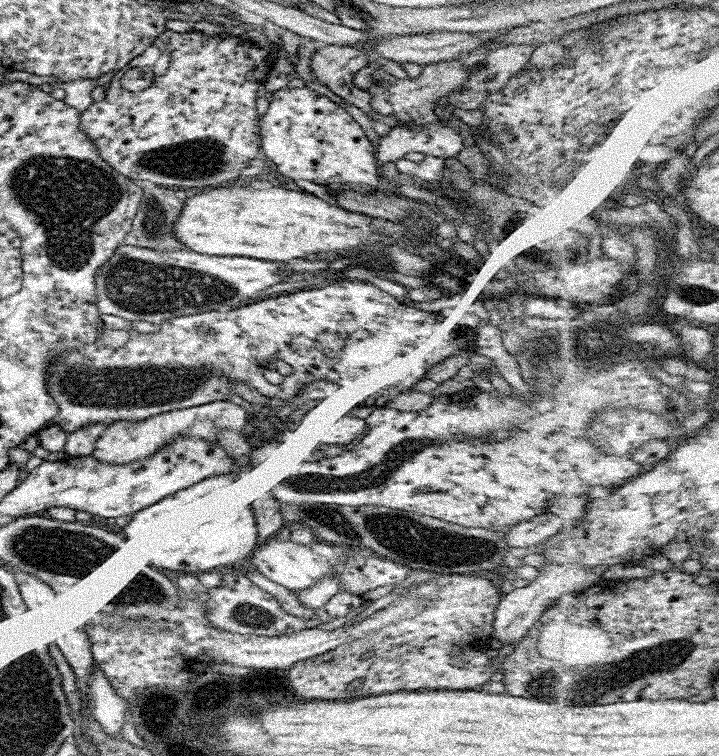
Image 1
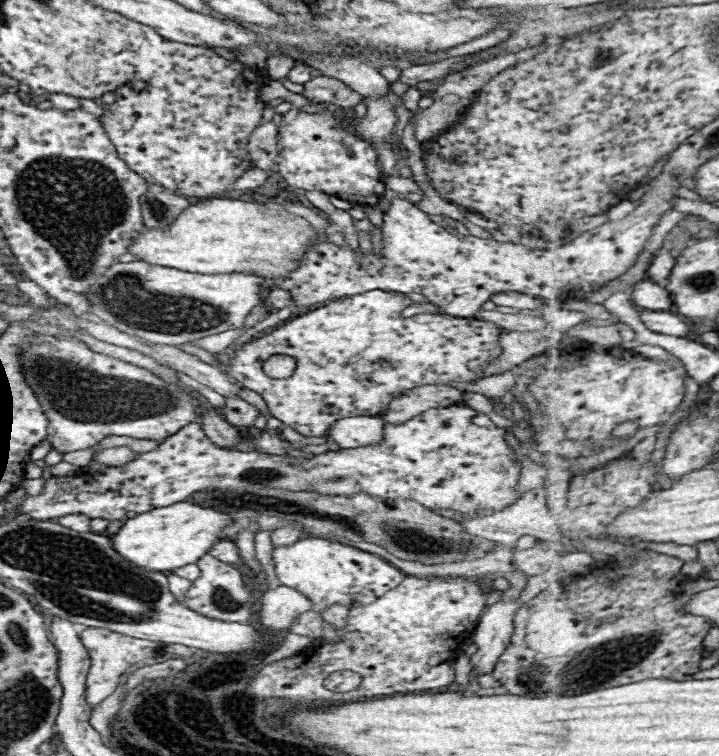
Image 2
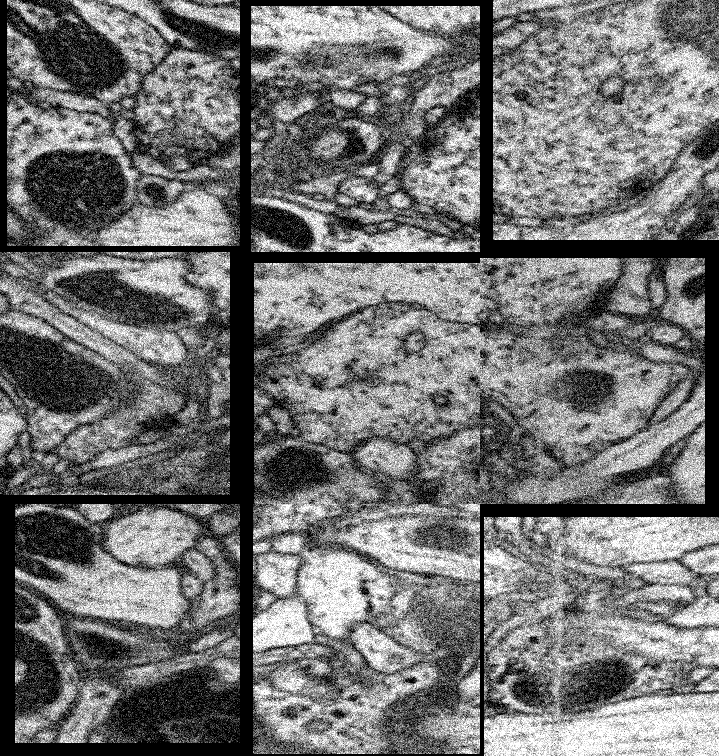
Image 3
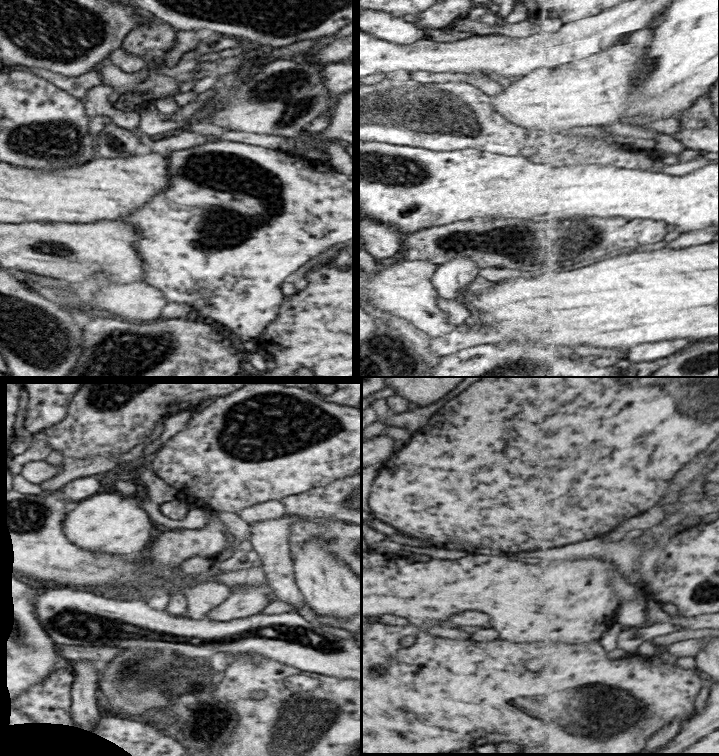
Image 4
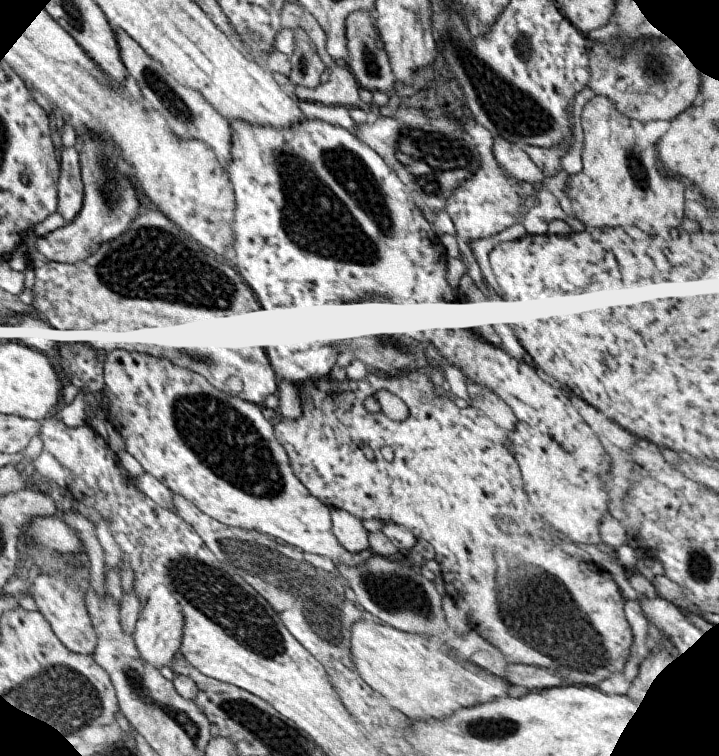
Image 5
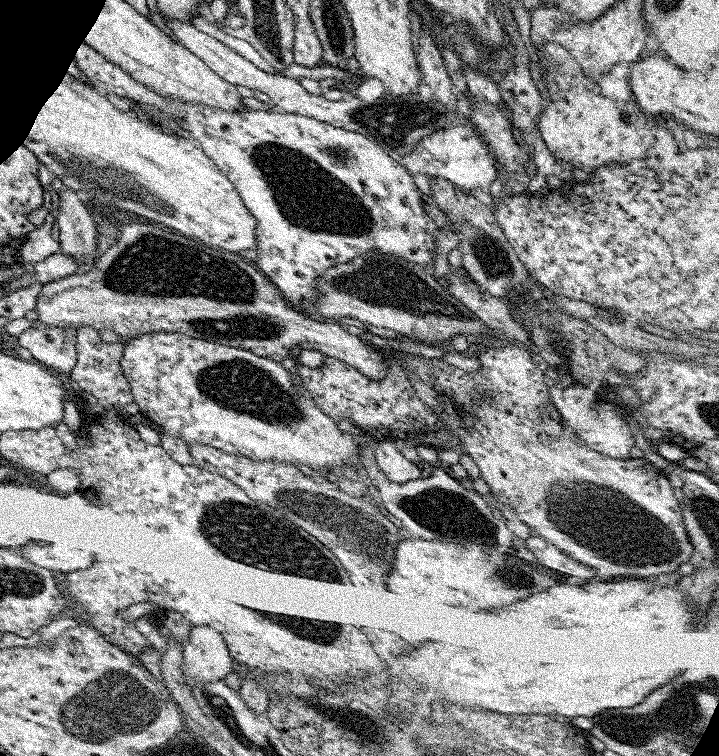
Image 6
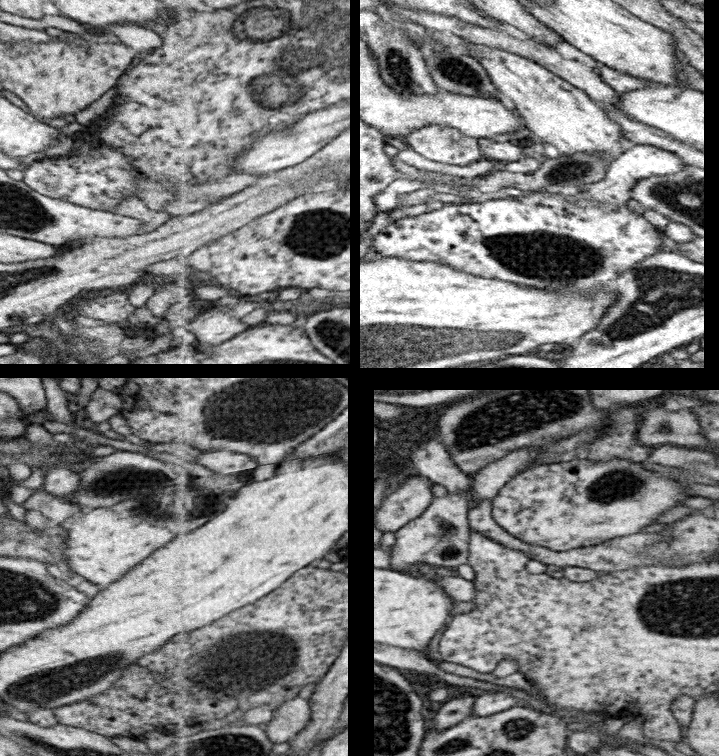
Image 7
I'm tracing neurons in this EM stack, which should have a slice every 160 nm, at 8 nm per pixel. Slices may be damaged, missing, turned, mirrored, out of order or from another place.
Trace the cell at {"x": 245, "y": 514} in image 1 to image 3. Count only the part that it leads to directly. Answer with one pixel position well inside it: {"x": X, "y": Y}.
{"x": 154, "y": 537}

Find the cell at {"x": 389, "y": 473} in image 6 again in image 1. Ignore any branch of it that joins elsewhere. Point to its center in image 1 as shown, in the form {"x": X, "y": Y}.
{"x": 342, "y": 429}

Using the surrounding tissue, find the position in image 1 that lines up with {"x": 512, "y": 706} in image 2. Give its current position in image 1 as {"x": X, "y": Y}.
{"x": 516, "y": 711}

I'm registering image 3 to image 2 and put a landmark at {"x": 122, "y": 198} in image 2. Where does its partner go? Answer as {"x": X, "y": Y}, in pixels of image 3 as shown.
{"x": 128, "y": 191}

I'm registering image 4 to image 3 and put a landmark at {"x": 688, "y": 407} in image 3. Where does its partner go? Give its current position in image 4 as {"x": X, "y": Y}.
{"x": 697, "y": 720}

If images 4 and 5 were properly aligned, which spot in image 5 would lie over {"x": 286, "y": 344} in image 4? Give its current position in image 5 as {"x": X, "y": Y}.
{"x": 304, "y": 405}

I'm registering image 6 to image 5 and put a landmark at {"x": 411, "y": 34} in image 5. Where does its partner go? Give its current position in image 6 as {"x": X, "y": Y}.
{"x": 382, "y": 8}

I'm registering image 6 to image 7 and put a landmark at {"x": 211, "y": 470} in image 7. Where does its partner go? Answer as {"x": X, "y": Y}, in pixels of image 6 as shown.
{"x": 533, "y": 553}

